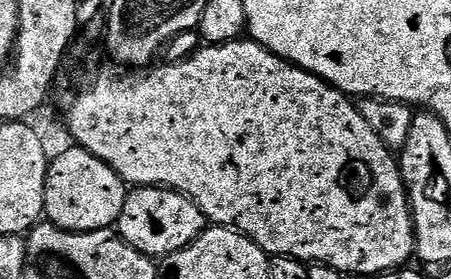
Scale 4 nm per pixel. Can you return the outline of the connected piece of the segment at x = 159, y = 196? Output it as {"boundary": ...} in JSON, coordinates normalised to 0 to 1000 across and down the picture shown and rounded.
{"boundary":[[[302,670],[271,742],[262,832],[282,878],[339,928],[361,928],[424,878],[457,817],[452,760],[408,695],[361,670]]]}

